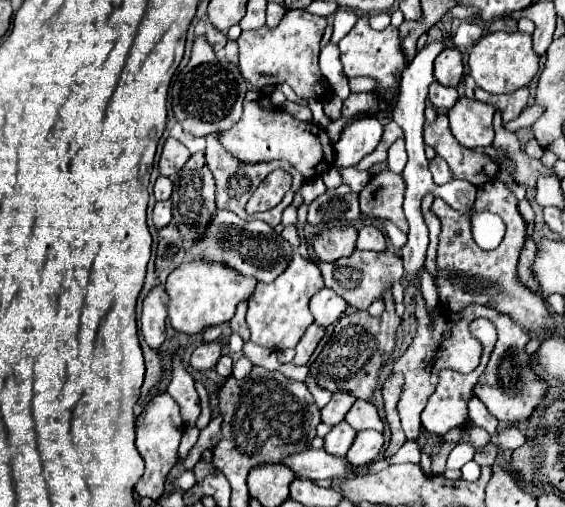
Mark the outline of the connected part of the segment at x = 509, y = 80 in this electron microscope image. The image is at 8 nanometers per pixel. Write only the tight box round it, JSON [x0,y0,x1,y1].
[469,32,539,94]

